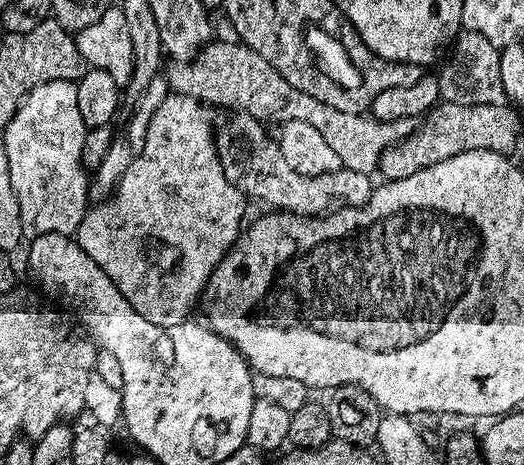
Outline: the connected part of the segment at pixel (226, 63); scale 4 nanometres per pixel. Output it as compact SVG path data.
M211 40L202 50L188 61L171 60L165 66L164 76L171 94L190 97L201 101L207 107L223 105L226 111L243 109L247 118L263 123L278 121L300 121L316 127L320 135L324 135L328 147L340 155L342 168L360 171L370 175L379 168L382 152L388 148L383 122L375 117L348 111L336 111L336 107L328 107L328 103L320 103L320 99L312 99L312 95L304 95L304 91L296 91L268 59L256 55L247 45L237 40Z

